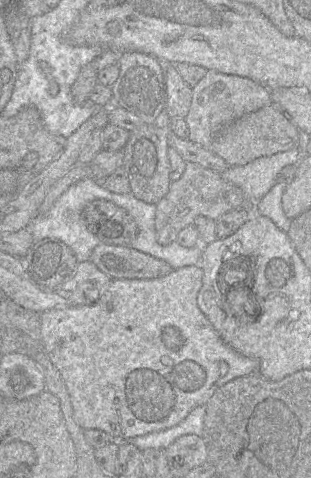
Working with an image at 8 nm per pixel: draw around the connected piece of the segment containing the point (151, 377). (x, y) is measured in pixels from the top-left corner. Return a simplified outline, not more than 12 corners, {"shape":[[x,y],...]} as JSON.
{"shape":[[199,264],[40,313],[82,429],[165,430],[259,362]]}

